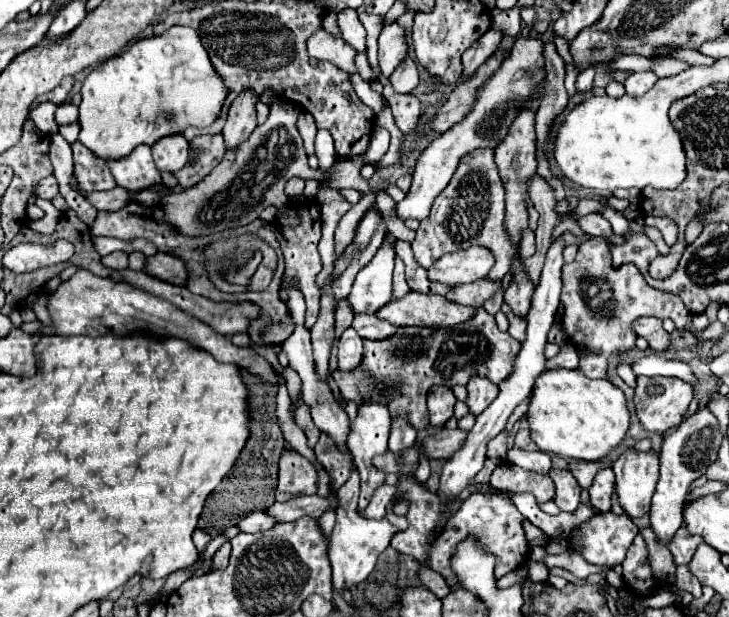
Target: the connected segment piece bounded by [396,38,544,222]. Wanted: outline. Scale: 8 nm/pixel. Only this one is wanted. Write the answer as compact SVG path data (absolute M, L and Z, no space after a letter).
M516 38L516 42L512 46L514 48L510 50L510 56L504 60L500 70L492 76L492 80L486 86L480 88L478 100L476 100L476 106L472 108L472 112L462 122L452 126L448 132L444 132L440 138L436 138L420 154L420 158L416 162L414 176L412 176L412 188L408 190L406 198L396 204L396 218L400 218L402 222L408 218L426 220L430 214L430 206L432 206L434 198L450 182L450 178L458 166L458 160L476 148L496 148L498 142L504 138L512 118L516 116L514 104L526 100L528 94L532 92L530 74L532 74L532 78L540 78L542 68L544 68L542 40Z

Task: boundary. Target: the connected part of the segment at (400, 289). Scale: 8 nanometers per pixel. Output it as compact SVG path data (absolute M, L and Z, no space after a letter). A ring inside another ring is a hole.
M396 258L396 268L394 268L394 294L392 298L400 298L408 292L408 284L406 284L406 278L404 278L404 262L400 258Z

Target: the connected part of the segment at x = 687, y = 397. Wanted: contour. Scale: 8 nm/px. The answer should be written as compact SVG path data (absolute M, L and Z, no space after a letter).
M638 376L636 416L646 430L662 434L682 422L692 398L692 386L680 378Z

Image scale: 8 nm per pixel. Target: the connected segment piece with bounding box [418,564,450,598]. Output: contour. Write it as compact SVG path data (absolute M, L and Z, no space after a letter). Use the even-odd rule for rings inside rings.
M420 564L420 568L418 568L418 578L420 578L420 582L422 582L428 590L432 590L438 598L444 598L444 596L450 592L450 588L448 588L448 584L444 582L444 578L442 578L438 572L434 572L430 566L426 566L426 564Z

